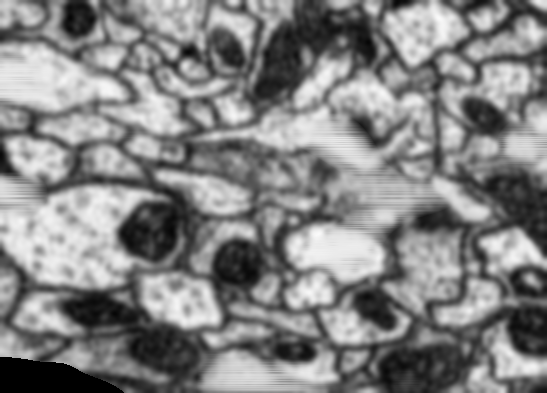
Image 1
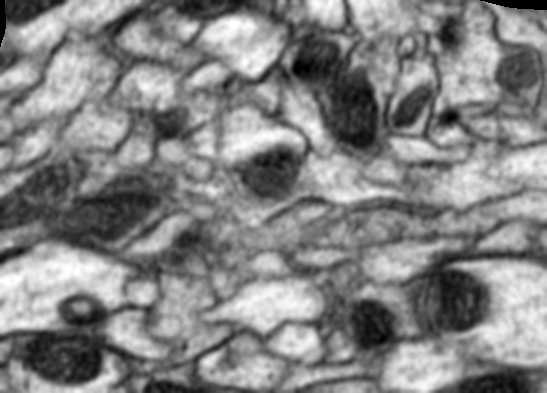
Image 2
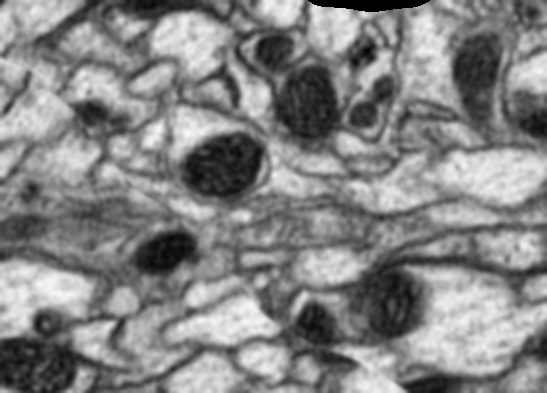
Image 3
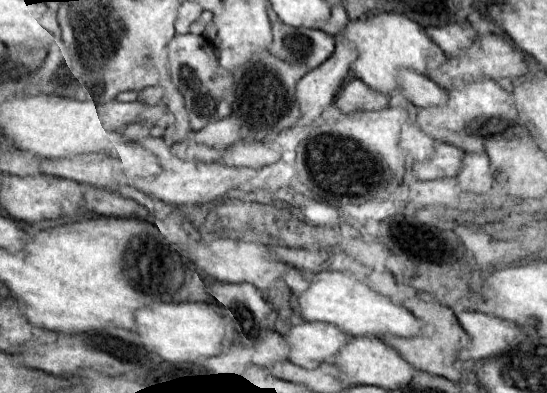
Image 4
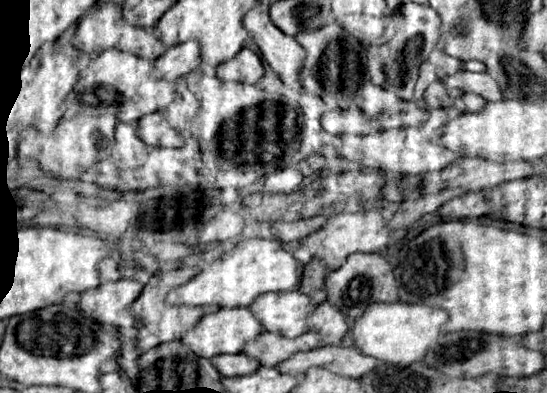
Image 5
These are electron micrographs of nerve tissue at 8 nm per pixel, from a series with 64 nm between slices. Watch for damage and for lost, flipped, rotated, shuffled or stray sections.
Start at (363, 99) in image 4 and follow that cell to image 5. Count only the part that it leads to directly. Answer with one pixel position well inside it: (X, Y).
(247, 68)

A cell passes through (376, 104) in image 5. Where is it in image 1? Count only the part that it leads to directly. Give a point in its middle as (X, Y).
(167, 77)

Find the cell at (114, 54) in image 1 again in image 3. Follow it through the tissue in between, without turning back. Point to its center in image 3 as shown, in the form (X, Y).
(463, 135)

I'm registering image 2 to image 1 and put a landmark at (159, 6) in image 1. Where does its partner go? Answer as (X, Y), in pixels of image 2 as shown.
(484, 74)

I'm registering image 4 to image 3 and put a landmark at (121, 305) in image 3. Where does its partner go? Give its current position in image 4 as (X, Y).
(456, 297)

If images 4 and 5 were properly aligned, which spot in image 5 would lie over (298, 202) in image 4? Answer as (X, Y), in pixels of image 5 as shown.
(304, 171)

